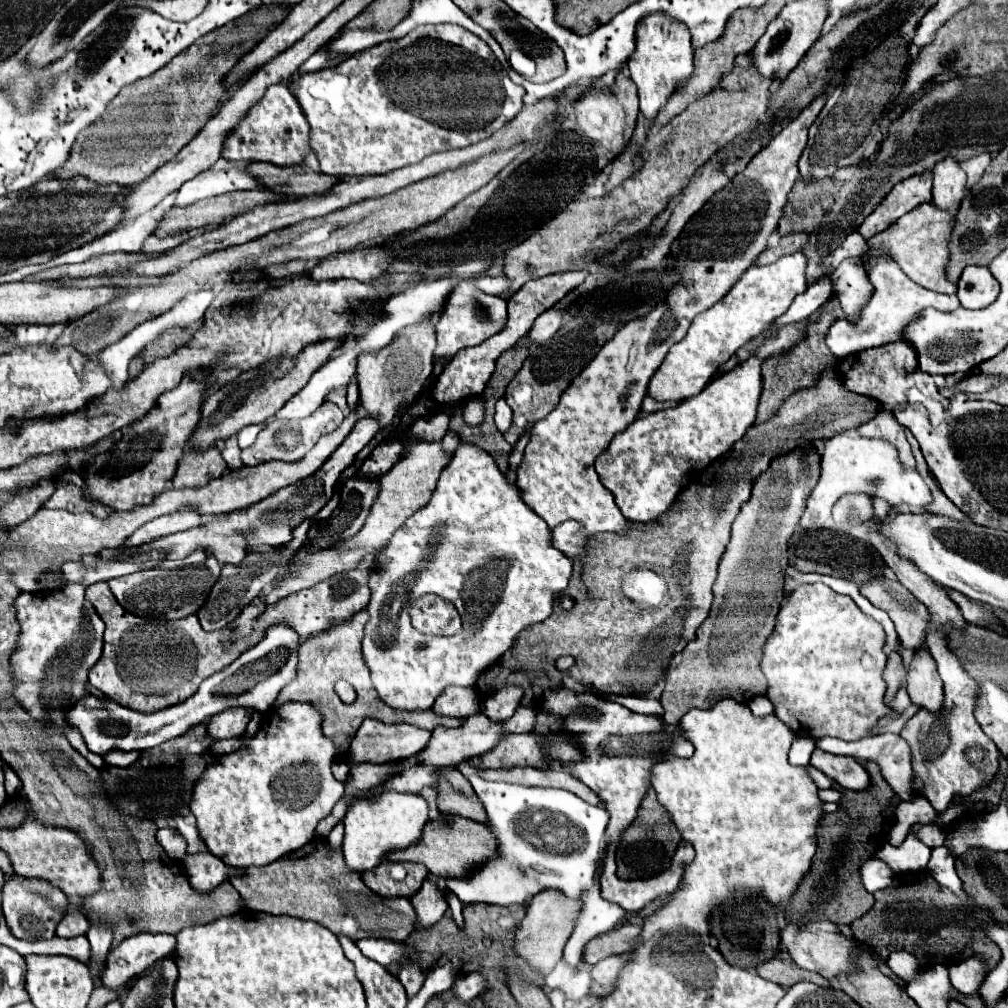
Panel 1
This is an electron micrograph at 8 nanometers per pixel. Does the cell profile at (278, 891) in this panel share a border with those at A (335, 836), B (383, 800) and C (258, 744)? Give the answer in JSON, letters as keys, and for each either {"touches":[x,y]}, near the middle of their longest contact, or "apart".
{"A":{"touches":[329,846]},"B":{"touches":[347,865]},"C":{"touches":[282,856]}}

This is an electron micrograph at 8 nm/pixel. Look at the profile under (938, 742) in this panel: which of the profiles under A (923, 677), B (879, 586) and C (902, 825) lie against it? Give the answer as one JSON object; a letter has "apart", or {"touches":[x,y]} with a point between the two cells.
{"A":{"touches":[940,681]},"B":{"touches":[926,635]},"C":{"touches":[931,805]}}

